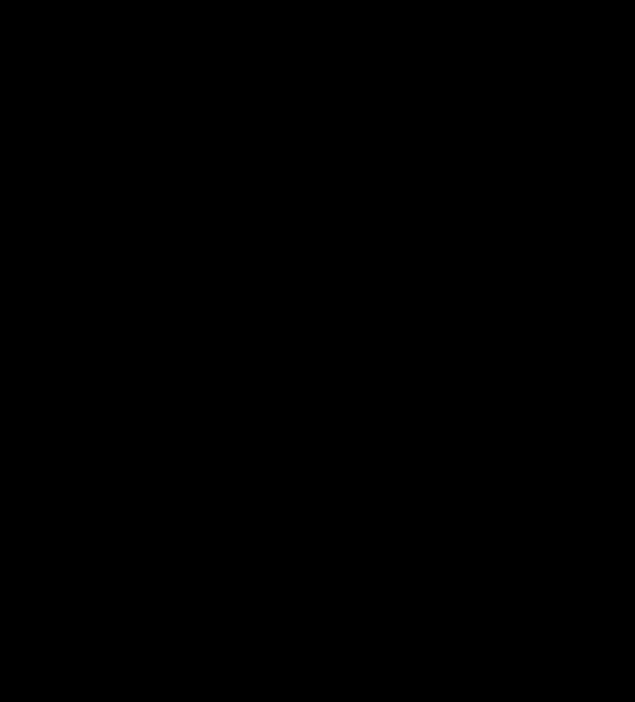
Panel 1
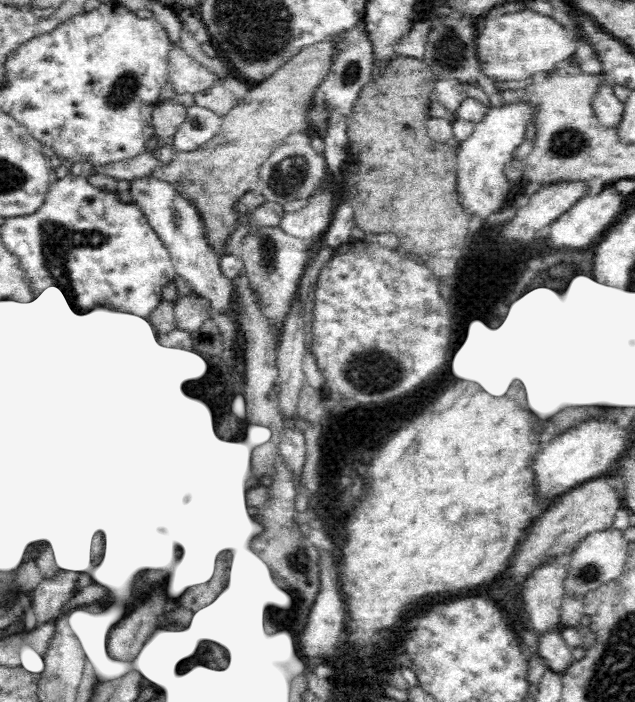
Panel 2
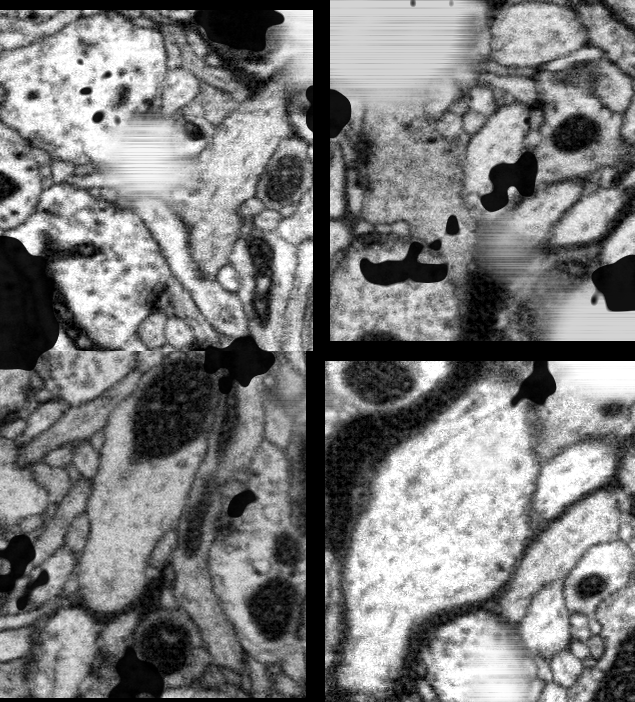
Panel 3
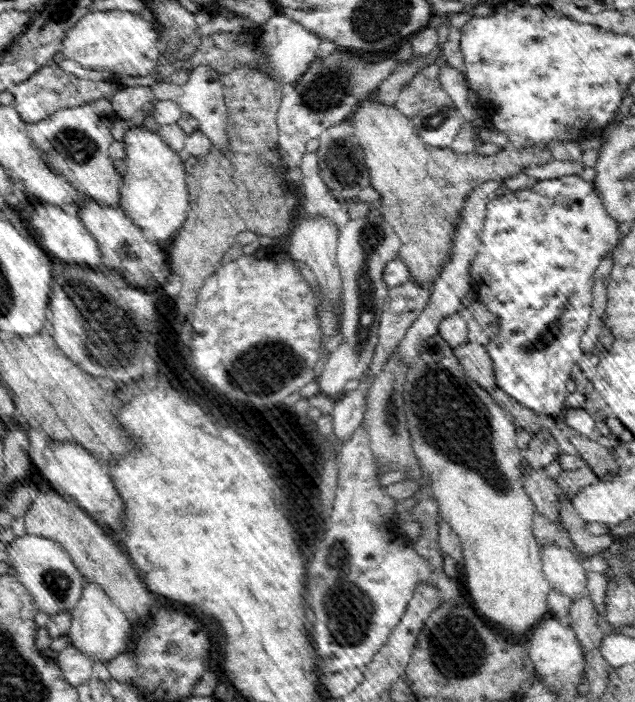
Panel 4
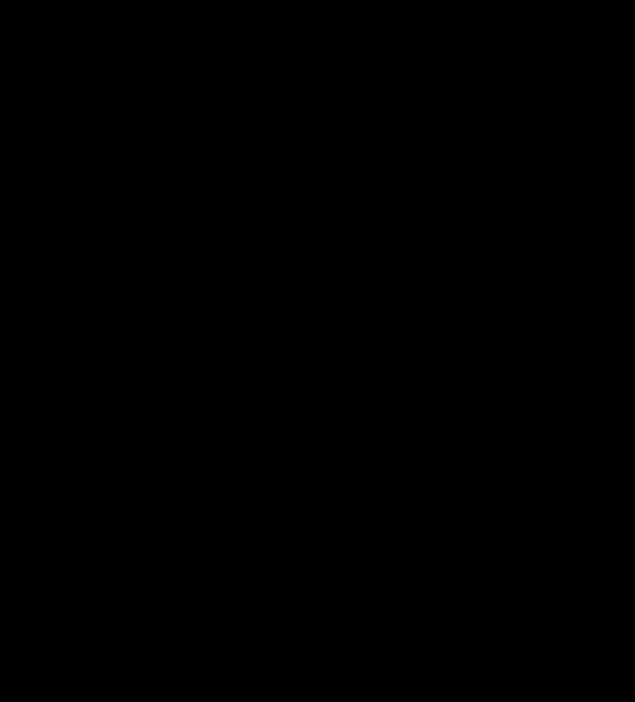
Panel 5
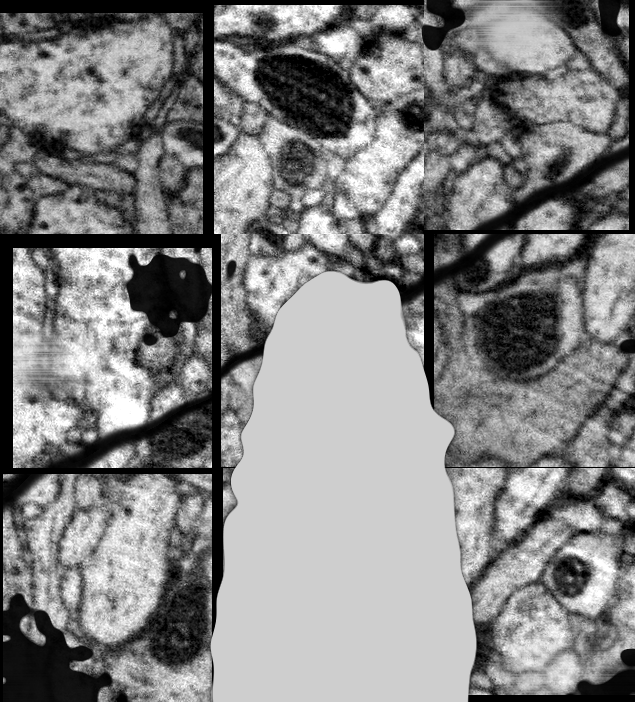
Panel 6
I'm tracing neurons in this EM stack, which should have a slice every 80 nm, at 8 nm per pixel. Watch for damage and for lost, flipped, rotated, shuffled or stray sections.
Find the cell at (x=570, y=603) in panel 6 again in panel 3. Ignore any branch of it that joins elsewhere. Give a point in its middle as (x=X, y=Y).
(x=604, y=570)

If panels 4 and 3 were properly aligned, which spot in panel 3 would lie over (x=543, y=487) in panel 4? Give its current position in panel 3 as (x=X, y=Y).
(x=79, y=482)

